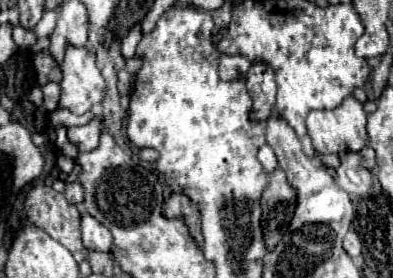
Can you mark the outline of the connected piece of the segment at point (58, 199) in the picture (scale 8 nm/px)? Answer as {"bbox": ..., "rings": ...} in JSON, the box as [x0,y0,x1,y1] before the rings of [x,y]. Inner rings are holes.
{"bbox":[26,184,86,262],"rings":[[[38,184],[26,196],[28,220],[66,246],[76,262],[86,260],[86,248],[80,240],[80,210],[52,186]]]}

